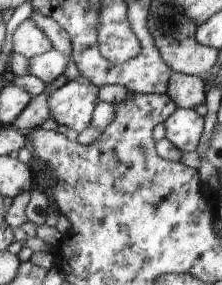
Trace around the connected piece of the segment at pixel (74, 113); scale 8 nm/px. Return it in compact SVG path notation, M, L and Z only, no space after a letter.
M79 75L48 95L50 119L65 124L78 133L90 126L93 110L99 102L99 86L89 77Z

